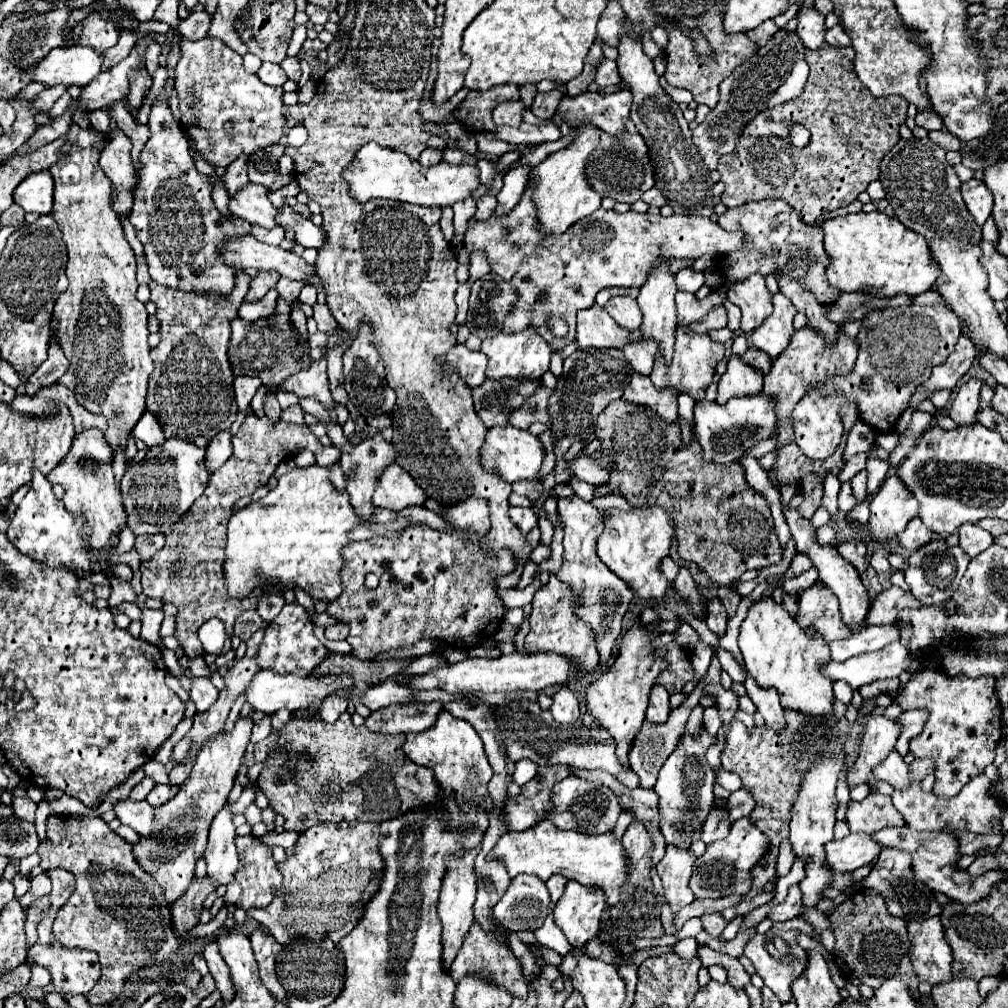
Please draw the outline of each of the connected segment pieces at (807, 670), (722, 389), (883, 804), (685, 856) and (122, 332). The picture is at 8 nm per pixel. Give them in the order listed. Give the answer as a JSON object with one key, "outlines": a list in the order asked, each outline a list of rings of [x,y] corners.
{"outlines":[[[[762,596],[752,602],[740,626],[738,646],[744,656],[744,668],[748,670],[748,674],[754,676],[762,688],[776,688],[784,708],[794,708],[810,716],[832,716],[832,700],[834,700],[832,680],[820,674],[820,664],[830,660],[830,648],[822,642],[822,638],[818,638],[818,634],[808,636],[806,630],[802,630],[796,624],[796,620],[782,608],[782,604],[774,602],[772,596]]],[[[732,354],[728,358],[728,370],[722,374],[718,382],[718,404],[726,404],[734,396],[750,396],[760,392],[762,372],[754,370],[754,366],[746,366],[742,356]]],[[[868,794],[862,802],[850,802],[846,810],[850,832],[874,834],[890,826],[904,826],[902,814],[894,808],[892,798],[884,794]]],[[[666,844],[666,854],[656,866],[656,872],[664,884],[664,896],[670,902],[674,914],[682,906],[694,900],[694,894],[688,888],[688,880],[692,876],[692,864],[694,864],[692,850],[686,850],[686,848],[682,850]]],[[[64,144],[58,162],[50,168],[54,178],[54,208],[52,216],[62,228],[62,238],[68,248],[68,288],[56,300],[52,314],[52,330],[58,336],[58,344],[64,356],[70,360],[68,372],[58,380],[74,392],[78,402],[94,414],[102,414],[108,420],[106,440],[110,446],[126,446],[126,436],[146,410],[146,386],[148,376],[154,370],[148,356],[148,312],[142,302],[136,300],[136,256],[124,236],[122,224],[110,206],[110,180],[98,166],[100,150],[78,148]]]]}

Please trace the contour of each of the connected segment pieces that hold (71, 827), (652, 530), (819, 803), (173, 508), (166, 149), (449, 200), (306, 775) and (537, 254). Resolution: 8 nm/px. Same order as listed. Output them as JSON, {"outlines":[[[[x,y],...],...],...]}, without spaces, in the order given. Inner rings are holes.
{"outlines":[[[[50,816],[48,834],[40,842],[38,854],[42,856],[40,866],[44,870],[52,870],[60,866],[64,870],[70,870],[76,876],[76,892],[56,914],[54,936],[66,948],[80,948],[80,950],[90,950],[98,954],[102,976],[96,982],[96,986],[86,994],[90,1004],[114,1004],[120,998],[124,984],[136,970],[150,968],[156,962],[164,962],[180,948],[176,928],[172,924],[172,912],[164,900],[162,886],[158,886],[156,878],[146,874],[146,870],[138,866],[132,846],[124,838],[120,838],[116,832],[112,832],[102,818]]],[[[658,504],[630,506],[628,512],[612,510],[606,514],[604,532],[598,538],[598,558],[640,598],[662,598],[670,582],[662,574],[660,562],[664,556],[670,554],[670,544],[674,536],[674,522],[668,512]]],[[[842,752],[836,758],[822,758],[820,762],[816,762],[802,780],[802,788],[792,806],[792,818],[790,818],[792,850],[794,850],[796,858],[802,858],[806,862],[806,876],[798,884],[802,890],[802,906],[804,906],[802,918],[812,926],[814,936],[820,936],[824,930],[832,930],[830,916],[826,912],[818,910],[818,902],[824,898],[824,890],[832,884],[832,870],[830,870],[830,866],[826,866],[824,846],[830,840],[834,840],[834,824],[836,824],[834,790],[836,790],[840,770],[842,770]]],[[[170,438],[148,458],[132,464],[122,478],[122,502],[128,514],[128,528],[134,534],[168,534],[170,526],[192,506],[204,492],[210,474],[204,466],[204,450]]],[[[174,38],[174,48],[168,54],[168,82],[164,92],[156,98],[148,120],[152,136],[140,156],[140,186],[134,194],[130,222],[134,224],[136,234],[144,244],[148,272],[154,282],[182,292],[226,296],[234,288],[234,268],[226,266],[220,260],[218,250],[222,248],[222,242],[226,238],[250,234],[252,226],[240,218],[228,220],[216,210],[210,196],[212,188],[196,170],[194,160],[188,152],[188,138],[170,114],[168,106],[160,102],[166,100],[172,92],[174,66],[178,62],[178,56],[178,38]]],[[[368,142],[362,146],[344,172],[344,180],[350,184],[350,194],[358,202],[366,202],[368,198],[386,198],[398,202],[410,202],[418,206],[452,206],[454,202],[466,200],[480,186],[480,170],[478,166],[460,164],[452,166],[448,162],[440,162],[434,166],[422,166],[418,160],[412,160],[408,154],[400,154],[398,150],[382,148],[376,142]]],[[[344,712],[336,722],[318,722],[314,718],[290,718],[288,724],[278,732],[278,740],[274,742],[274,746],[270,748],[270,756],[278,750],[278,748],[286,748],[288,752],[288,760],[294,758],[294,750],[306,750],[306,754],[314,754],[314,758],[318,758],[318,762],[314,762],[314,766],[302,766],[302,774],[298,774],[298,778],[290,778],[290,774],[286,774],[286,764],[274,768],[274,766],[264,766],[264,770],[258,776],[258,786],[262,788],[262,792],[268,796],[270,806],[274,808],[274,812],[284,816],[284,830],[292,830],[292,832],[304,832],[312,826],[316,826],[318,822],[342,822],[342,820],[362,820],[362,822],[374,822],[380,824],[384,820],[390,820],[394,816],[400,816],[412,808],[418,806],[428,806],[430,802],[436,804],[438,802],[438,784],[434,782],[434,776],[428,768],[422,768],[418,764],[414,764],[410,758],[406,758],[406,754],[402,752],[402,744],[404,744],[406,736],[404,734],[392,734],[392,736],[384,736],[384,734],[376,734],[370,732],[366,726],[354,726],[350,722],[350,714]]],[[[534,178],[518,202],[518,206],[504,218],[490,216],[486,222],[470,220],[464,234],[464,246],[468,252],[486,250],[492,272],[502,276],[516,290],[516,302],[504,318],[502,332],[514,334],[526,326],[538,328],[546,340],[556,336],[548,328],[548,320],[560,316],[568,322],[566,338],[576,336],[576,312],[590,308],[600,290],[612,286],[640,288],[646,274],[660,254],[668,258],[700,258],[702,254],[728,254],[730,250],[742,250],[742,234],[726,232],[704,216],[672,214],[668,218],[660,214],[636,214],[632,210],[620,214],[616,210],[598,208],[594,214],[578,220],[566,234],[542,234],[536,218],[536,206],[532,202]]]]}

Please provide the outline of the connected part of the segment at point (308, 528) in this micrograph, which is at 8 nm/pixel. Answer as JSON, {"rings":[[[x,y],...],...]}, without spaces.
{"rings":[[[312,464],[308,468],[294,468],[292,472],[284,474],[276,488],[270,490],[264,498],[250,502],[246,508],[234,512],[234,516],[228,522],[228,548],[226,548],[226,562],[224,562],[224,574],[228,582],[228,594],[234,598],[248,596],[256,586],[264,590],[262,600],[258,602],[258,614],[272,622],[274,616],[282,610],[284,600],[280,592],[268,594],[268,586],[278,582],[278,588],[298,584],[302,586],[312,598],[318,600],[336,600],[342,594],[342,548],[350,542],[350,532],[358,524],[372,524],[374,520],[362,520],[360,514],[356,514],[354,506],[350,506],[350,496],[346,492],[338,492],[330,482],[330,468],[322,468],[318,464]]]}

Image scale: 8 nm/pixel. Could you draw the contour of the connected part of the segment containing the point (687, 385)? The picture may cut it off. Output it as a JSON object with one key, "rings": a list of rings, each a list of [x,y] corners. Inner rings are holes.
{"rings":[[[678,324],[676,326],[676,344],[674,344],[674,356],[672,362],[662,362],[662,354],[656,354],[654,358],[654,370],[650,374],[656,388],[674,386],[676,392],[688,392],[696,402],[704,400],[704,388],[712,382],[716,364],[724,358],[724,344],[712,342],[708,334],[694,334],[688,326]]]}

